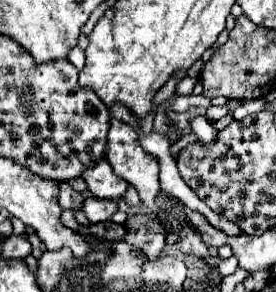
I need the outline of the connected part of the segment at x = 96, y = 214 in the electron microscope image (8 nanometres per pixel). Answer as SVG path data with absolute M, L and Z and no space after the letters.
M88 197L84 201L84 213L92 223L106 221L112 213L118 211L118 203L114 199L98 199L98 197Z

